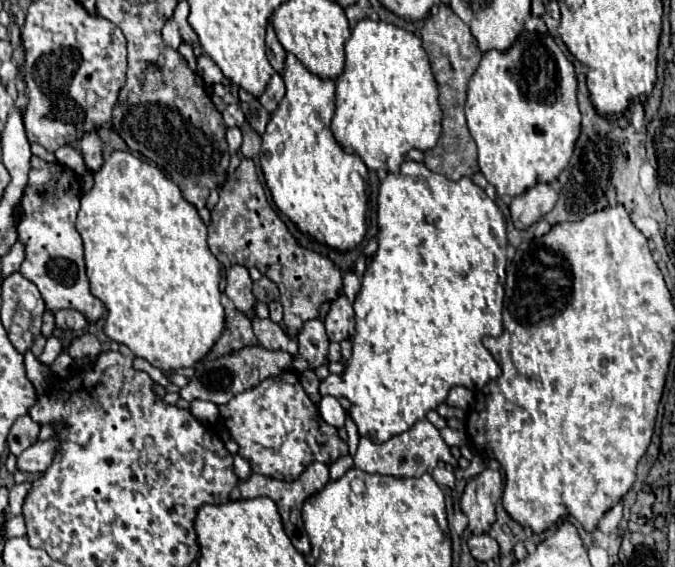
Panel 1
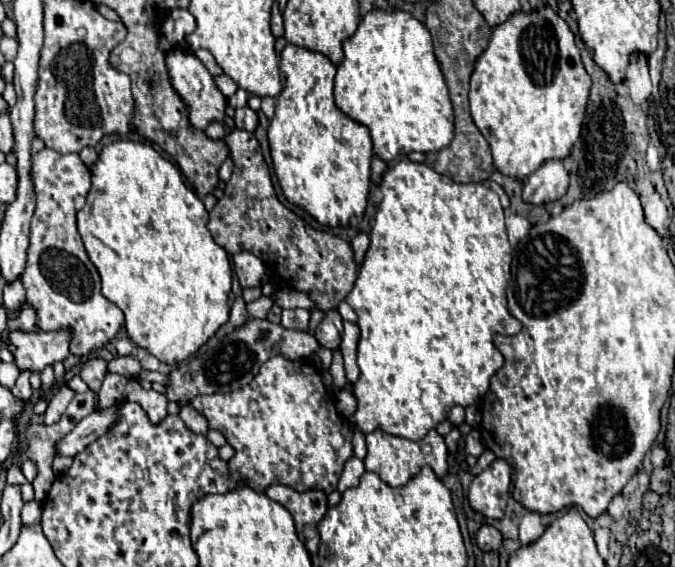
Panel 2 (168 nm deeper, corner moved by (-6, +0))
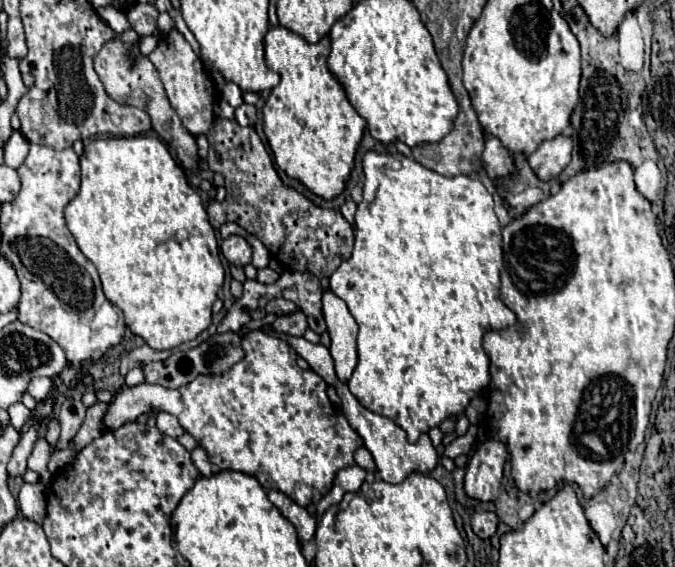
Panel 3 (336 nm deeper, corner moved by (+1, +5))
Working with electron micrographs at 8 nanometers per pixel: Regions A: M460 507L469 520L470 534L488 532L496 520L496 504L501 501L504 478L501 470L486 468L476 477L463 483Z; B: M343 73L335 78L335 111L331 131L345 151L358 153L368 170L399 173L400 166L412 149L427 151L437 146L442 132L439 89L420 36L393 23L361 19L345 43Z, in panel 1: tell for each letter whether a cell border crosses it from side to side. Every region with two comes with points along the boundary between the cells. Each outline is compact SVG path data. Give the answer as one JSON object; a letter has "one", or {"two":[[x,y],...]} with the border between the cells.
{"A":"one","B":"one"}

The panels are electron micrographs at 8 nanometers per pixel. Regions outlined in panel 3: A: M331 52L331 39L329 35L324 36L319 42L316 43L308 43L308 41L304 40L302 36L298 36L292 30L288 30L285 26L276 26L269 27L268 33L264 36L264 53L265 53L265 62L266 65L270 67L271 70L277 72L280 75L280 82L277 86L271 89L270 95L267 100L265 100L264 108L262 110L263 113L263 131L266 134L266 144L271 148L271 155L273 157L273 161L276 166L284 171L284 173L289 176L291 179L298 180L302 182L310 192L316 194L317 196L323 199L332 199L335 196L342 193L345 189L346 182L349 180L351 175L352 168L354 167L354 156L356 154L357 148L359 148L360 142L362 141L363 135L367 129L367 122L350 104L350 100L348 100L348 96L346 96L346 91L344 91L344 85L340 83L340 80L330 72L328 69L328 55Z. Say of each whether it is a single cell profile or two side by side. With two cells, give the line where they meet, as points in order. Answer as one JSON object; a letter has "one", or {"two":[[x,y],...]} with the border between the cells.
{"A":"one"}

